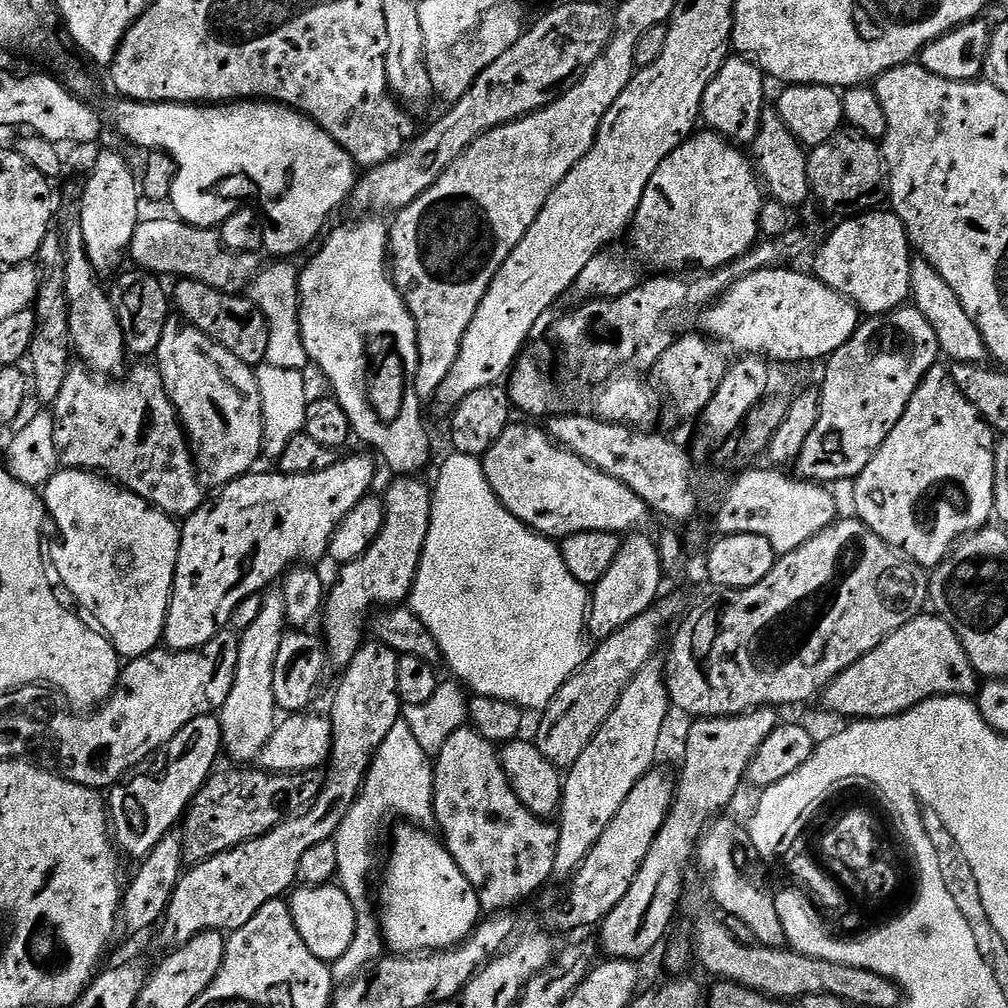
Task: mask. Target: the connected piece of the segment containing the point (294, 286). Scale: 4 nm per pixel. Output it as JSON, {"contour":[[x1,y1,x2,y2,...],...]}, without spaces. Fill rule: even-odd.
{"contour":[[272,262,269,266,261,267,250,285,250,299,258,306,258,310,268,323,268,345,266,346,266,362,270,366,281,367,284,370,301,371,309,367,308,351,302,342,300,333,300,273,292,262]]}

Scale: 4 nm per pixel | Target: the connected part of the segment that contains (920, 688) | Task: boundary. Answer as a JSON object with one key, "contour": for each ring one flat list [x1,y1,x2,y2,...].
{"contour":[[921,614,910,622,906,622,906,626,894,630,894,634,890,634,878,647,874,650,870,650,870,654,866,654,858,662,854,662,854,666,842,670,842,674,835,676,835,678,825,686,822,699,824,699,824,708,828,712,837,712,840,716,852,716,848,718,859,718,861,720,885,720,891,716,900,716,904,712,909,712,914,706,921,704,922,701,929,700,935,696,963,696,965,698,972,698,975,697,977,691,978,677,976,671,970,662,970,658,966,654,966,650,962,650,962,642,958,642,958,634,956,631,938,615]]}

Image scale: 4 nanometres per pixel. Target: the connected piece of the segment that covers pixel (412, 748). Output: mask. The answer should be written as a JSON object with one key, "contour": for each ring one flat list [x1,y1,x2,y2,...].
{"contour":[[404,719,394,722,390,734,386,734,382,746,372,758,368,777,364,779,364,784,360,788,359,798,354,802,350,814,346,814,334,837,338,850,338,884,344,889,356,911,354,940,347,947,346,954,342,954,342,958,331,961,330,964,332,978,337,985,348,983,352,977,371,968,385,955,384,933,380,931,374,904,372,912,372,904,368,901,368,879,372,876,372,863,376,860,372,851,376,848,380,827,387,816,400,816,396,818,403,818,417,826,428,826,433,823,433,775,433,761,424,753,422,746,418,746,410,726,406,726]]}

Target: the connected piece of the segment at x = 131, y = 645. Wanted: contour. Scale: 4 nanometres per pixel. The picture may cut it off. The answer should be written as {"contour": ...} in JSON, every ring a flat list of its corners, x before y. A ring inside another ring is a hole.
{"contour":[[61,467,57,470,44,485,42,499,49,517,53,521,56,519,56,528,60,531,60,541,50,548,50,568,54,576,56,571,65,590,89,612,87,615,95,621,99,631,107,636,121,657,135,658,157,651,164,639,164,623,176,577,180,549,177,521,159,512,153,504,128,488,121,488,103,475,83,468]]}

